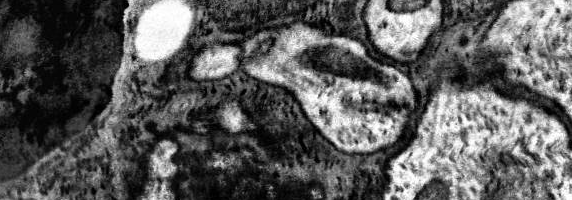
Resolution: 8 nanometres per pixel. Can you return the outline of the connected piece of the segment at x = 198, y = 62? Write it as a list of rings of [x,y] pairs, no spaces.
[[[225,43],[207,45],[193,57],[189,77],[195,81],[231,77],[241,67],[239,55],[241,55],[239,45],[225,45]]]

